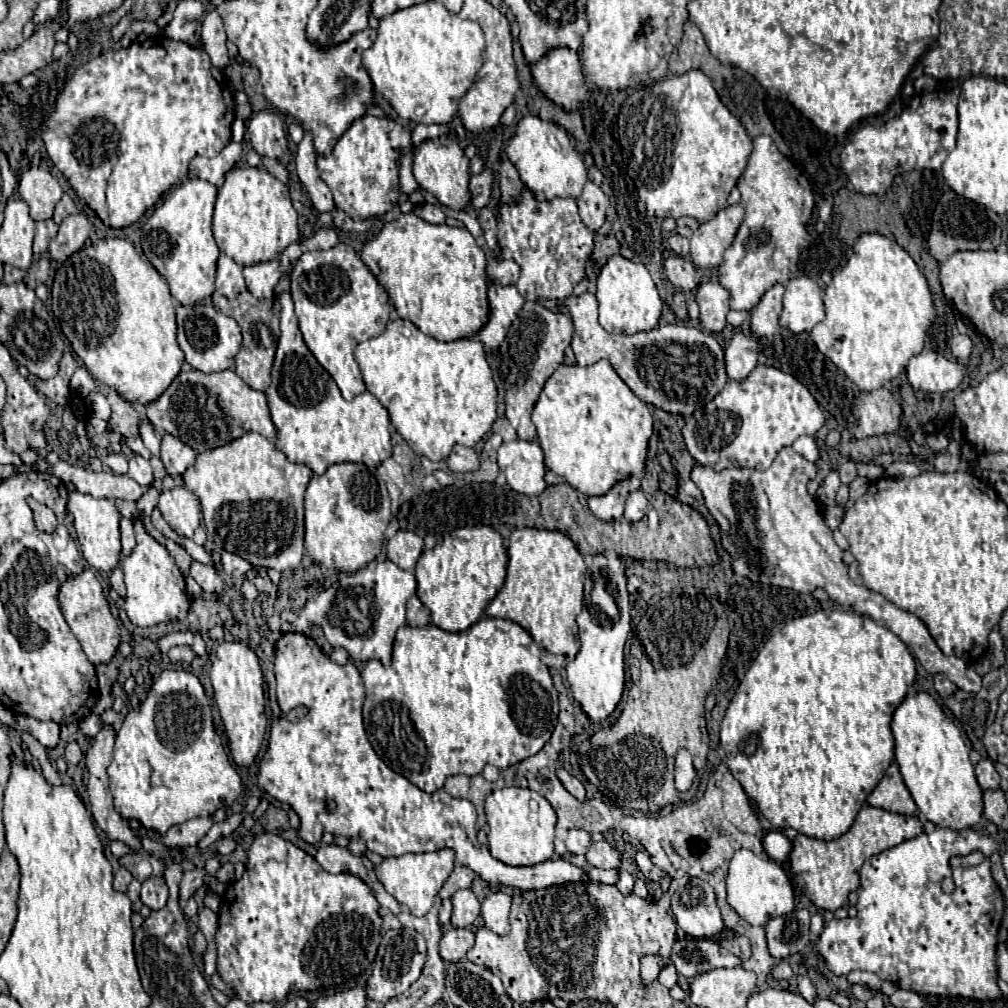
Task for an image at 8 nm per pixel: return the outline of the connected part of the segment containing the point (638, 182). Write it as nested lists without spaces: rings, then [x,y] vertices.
[[[692,69],[684,75],[664,77],[628,95],[618,113],[618,135],[626,165],[624,169],[634,181],[638,197],[644,203],[648,215],[658,219],[678,219],[688,215],[700,223],[710,221],[728,205],[728,195],[752,153],[752,139],[748,137],[742,121],[734,117],[732,111],[720,101],[710,77],[700,69]]]

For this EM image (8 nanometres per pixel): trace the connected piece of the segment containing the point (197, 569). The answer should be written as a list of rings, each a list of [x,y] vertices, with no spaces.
[[[194,561],[190,575],[196,579],[196,583],[204,589],[206,595],[220,595],[222,589],[224,589],[224,581],[214,567],[208,567],[208,565]]]

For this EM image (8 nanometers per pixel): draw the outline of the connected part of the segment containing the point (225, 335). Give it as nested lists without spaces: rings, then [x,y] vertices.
[[[178,305],[176,321],[178,321],[178,345],[184,351],[186,361],[194,369],[198,369],[202,373],[214,373],[214,371],[234,367],[234,355],[240,349],[242,335],[232,317],[222,315],[212,305],[192,305],[192,307]]]

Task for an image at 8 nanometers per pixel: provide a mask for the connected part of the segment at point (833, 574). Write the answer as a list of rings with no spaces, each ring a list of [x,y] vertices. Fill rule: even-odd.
[[[784,447],[768,471],[724,469],[716,473],[702,465],[692,469],[692,481],[704,493],[706,507],[720,527],[720,541],[732,555],[736,575],[748,577],[754,583],[794,589],[798,593],[812,593],[816,587],[824,587],[840,605],[870,615],[874,621],[884,621],[884,625],[914,651],[916,659],[928,673],[944,673],[958,689],[978,693],[982,689],[982,677],[962,659],[944,657],[926,625],[916,615],[898,609],[880,593],[848,579],[848,567],[842,563],[842,549],[834,543],[820,505],[816,505],[816,499],[806,489],[808,481],[814,477],[816,465],[806,461],[792,447]],[[750,551],[758,555],[744,555]]]

